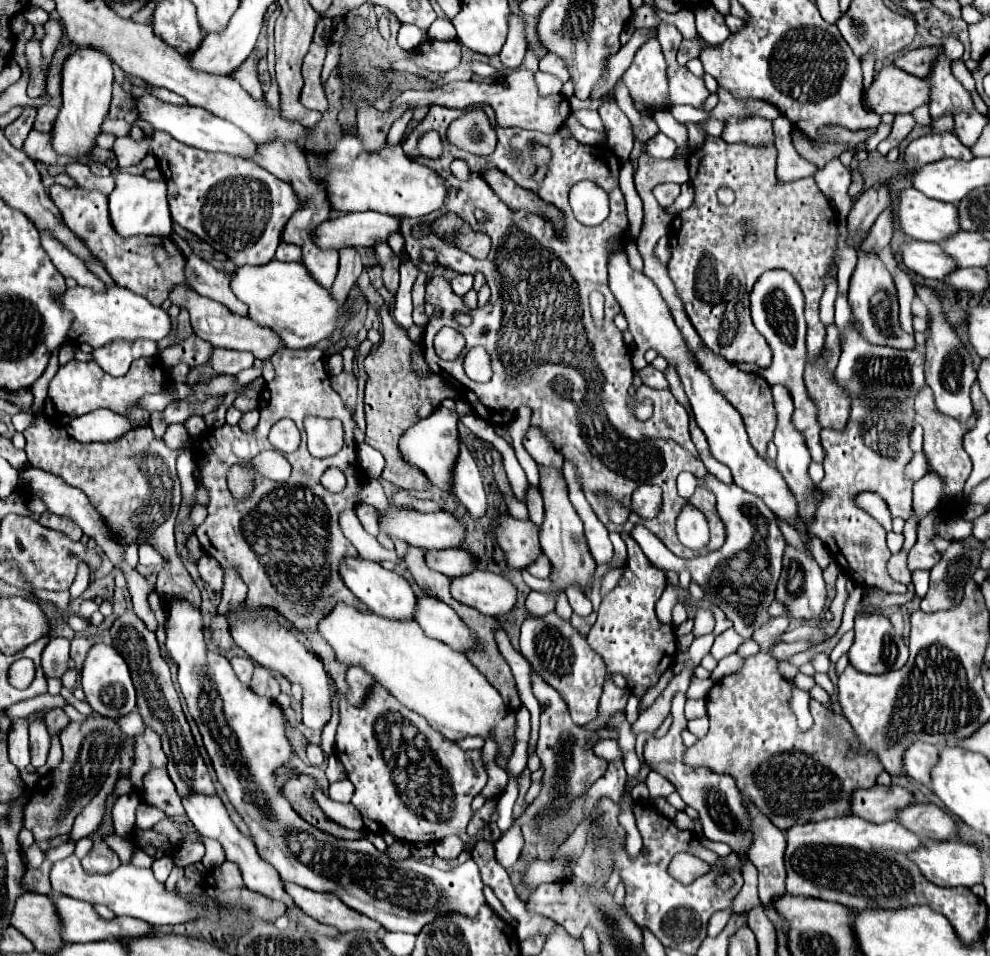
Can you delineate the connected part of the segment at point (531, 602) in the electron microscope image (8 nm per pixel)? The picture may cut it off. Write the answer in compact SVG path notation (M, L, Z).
M531 591L531 593L527 595L525 607L527 607L527 611L529 611L531 615L545 615L545 613L549 613L549 611L555 609L555 601L553 601L551 597L539 593L539 591Z

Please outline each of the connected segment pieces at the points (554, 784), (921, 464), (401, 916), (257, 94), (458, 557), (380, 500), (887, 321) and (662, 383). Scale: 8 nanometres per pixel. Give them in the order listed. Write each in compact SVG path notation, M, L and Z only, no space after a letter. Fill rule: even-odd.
M533 673L533 693L541 705L541 729L539 729L539 741L537 741L537 755L543 763L543 789L537 795L537 799L525 809L523 813L523 821L529 823L535 819L535 815L545 809L545 807L563 807L569 801L573 801L575 797L579 797L581 793L585 793L591 783L595 783L607 769L607 761L599 759L593 755L593 749L585 749L585 745L597 743L599 739L617 739L615 731L585 731L583 727L575 725L569 717L567 711L567 703L563 703L561 695L549 687L547 683L543 683L543 679L539 679L539 675Z
M915 453L913 459L911 459L911 463L907 465L907 479L911 479L911 483L915 483L927 472L927 463L925 463L923 453Z
M171 601L167 605L169 617L167 617L167 653L173 661L179 665L179 687L187 701L187 709L191 717L195 717L195 723L201 731L203 745L211 757L213 769L217 773L219 783L223 785L231 805L235 811L243 817L243 821L249 827L251 839L259 851L259 857L267 863L271 863L283 881L291 881L297 885L303 885L311 891L323 891L323 893L335 893L347 907L355 911L363 911L369 919L375 919L383 929L387 931L401 931L419 935L419 931L435 921L439 915L461 913L465 917L475 917L483 905L487 905L483 895L483 881L479 875L477 863L469 857L463 865L451 869L451 871L439 871L423 861L417 861L415 857L409 857L405 861L391 861L385 853L375 849L375 845L369 839L359 841L343 841L335 839L317 827L311 827L299 813L293 811L291 803L283 799L281 789L277 785L275 769L287 765L291 761L291 755L295 753L289 737L287 737L287 717L281 711L281 707L267 697L261 697L253 693L249 687L245 687L233 673L231 663L227 657L219 653L211 653L205 645L203 637L203 623L201 613L197 607L193 607L187 601ZM257 793L265 793L265 797L259 801ZM265 809L271 811L271 815L265 813Z
M253 51L253 53L247 57L247 61L243 61L229 77L233 77L235 81L239 81L241 87L247 89L253 99L263 101L265 95L263 95L263 91L261 91L261 81L259 81L257 63L259 63L259 57L257 57L257 53Z
M441 549L441 551L425 551L427 567L447 575L459 577L473 571L475 557L463 549Z
M371 479L363 485L361 493L359 493L359 503L367 503L367 505L373 505L375 509L379 511L385 511L387 509L387 495L383 493L383 487L379 485L379 481Z
M857 245L857 253L859 253L859 261L857 267L853 271L851 277L851 287L849 287L849 305L851 305L851 313L853 313L853 321L861 327L861 335L873 343L873 345L887 345L887 347L895 347L895 349L913 349L915 347L915 339L913 335L905 333L899 325L899 305L897 305L897 295L895 295L895 287L891 281L891 275L887 271L887 267L881 263L881 259L877 255L865 255L859 251Z
M647 365L645 369L641 369L639 373L641 373L641 377L643 377L643 383L649 385L649 387L653 387L653 389L667 389L667 387L669 387L665 375L663 375L661 371L657 371L653 365Z

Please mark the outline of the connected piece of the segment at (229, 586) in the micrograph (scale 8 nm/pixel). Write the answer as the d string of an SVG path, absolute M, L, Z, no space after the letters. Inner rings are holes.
M227 567L223 569L223 575L225 575L225 585L223 585L223 591L221 591L223 597L219 603L221 615L225 615L227 611L235 611L245 601L245 595L247 595L247 585L243 583L239 569Z

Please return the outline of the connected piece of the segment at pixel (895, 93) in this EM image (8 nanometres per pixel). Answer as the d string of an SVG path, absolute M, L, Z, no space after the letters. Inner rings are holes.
M895 65L875 73L871 87L863 91L863 105L877 115L911 113L923 103L929 103L929 83Z

